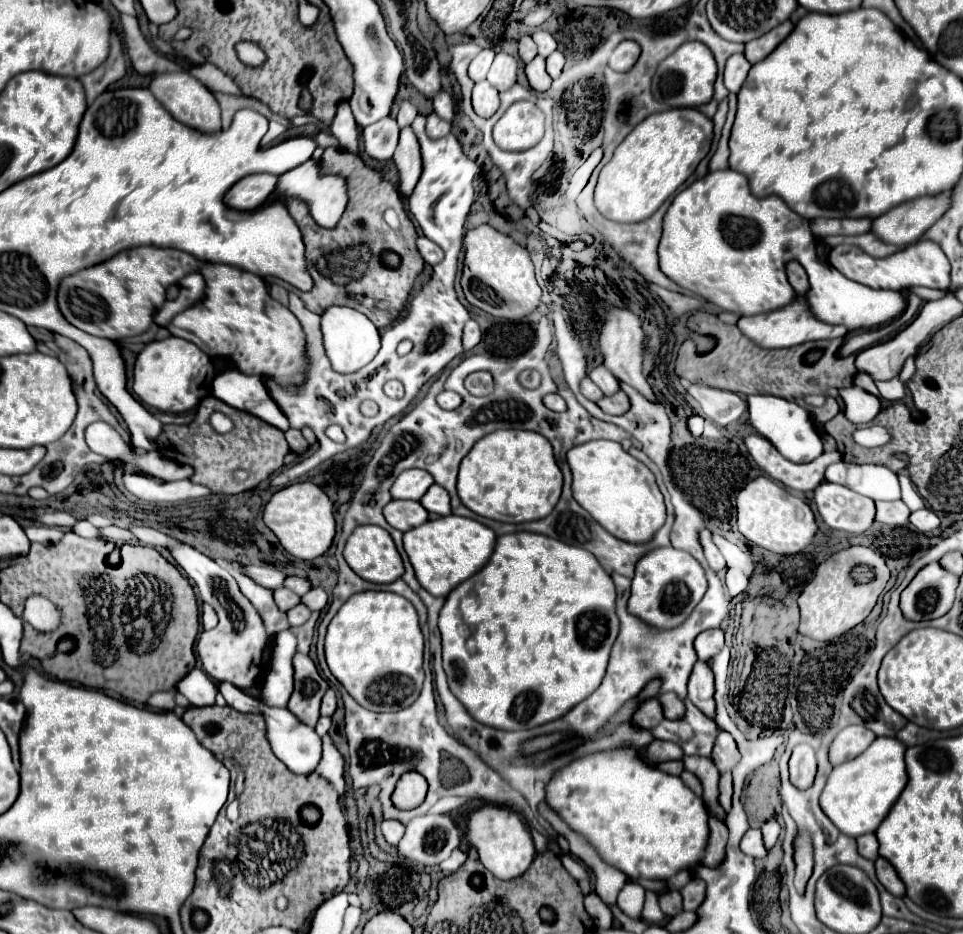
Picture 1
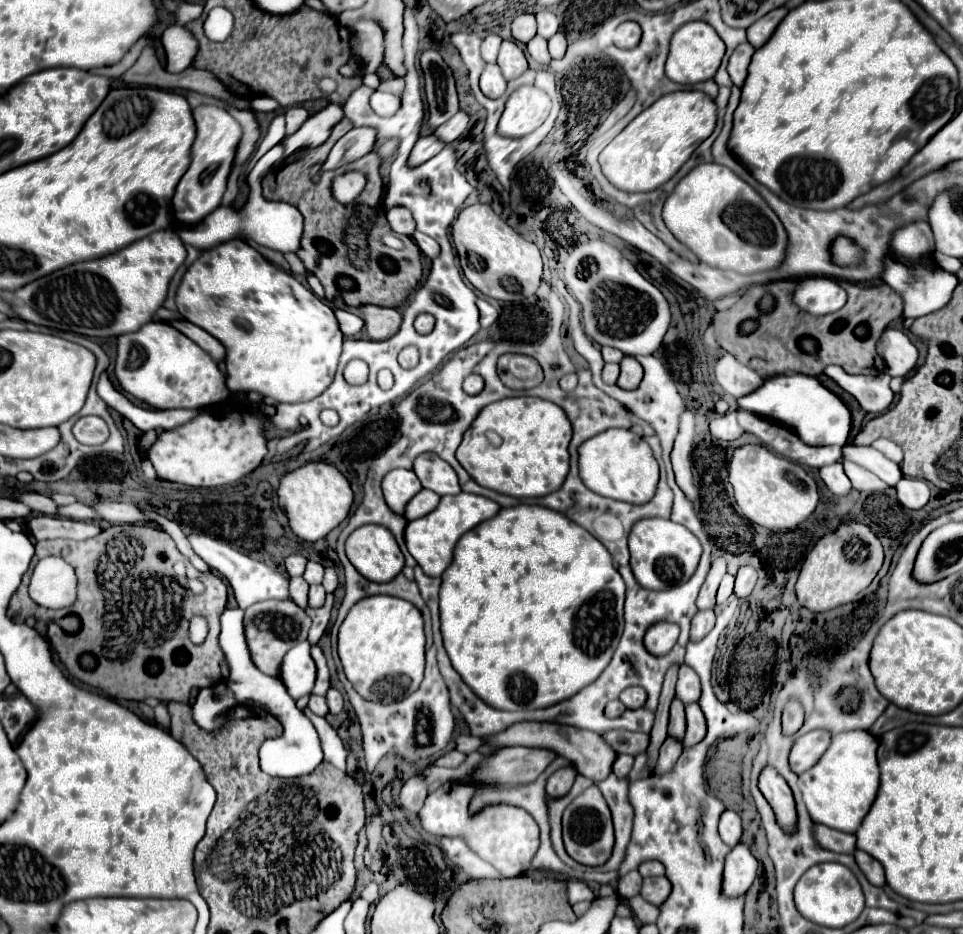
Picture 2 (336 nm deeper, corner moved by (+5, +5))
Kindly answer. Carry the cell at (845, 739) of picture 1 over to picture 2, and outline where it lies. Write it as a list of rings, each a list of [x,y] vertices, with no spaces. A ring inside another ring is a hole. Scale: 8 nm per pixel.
[[[812,730],[812,732],[796,738],[796,742],[790,750],[790,756],[788,756],[792,772],[802,774],[808,768],[812,768],[820,760],[820,756],[826,752],[826,748],[830,746],[830,738],[832,738],[832,734],[826,730]]]

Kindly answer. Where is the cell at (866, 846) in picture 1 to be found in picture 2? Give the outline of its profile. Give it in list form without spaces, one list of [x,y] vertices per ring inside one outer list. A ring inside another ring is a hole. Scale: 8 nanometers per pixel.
[[[814,824],[812,826],[812,836],[816,840],[816,844],[820,844],[820,848],[830,850],[830,852],[838,852],[838,854],[854,854],[856,850],[856,836],[854,834],[846,834],[822,824]]]

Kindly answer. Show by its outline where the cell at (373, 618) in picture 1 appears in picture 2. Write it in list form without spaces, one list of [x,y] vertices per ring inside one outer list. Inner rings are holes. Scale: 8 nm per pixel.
[[[368,596],[352,606],[338,634],[338,654],[356,692],[372,702],[392,704],[418,690],[424,674],[424,622],[420,610],[394,596]]]

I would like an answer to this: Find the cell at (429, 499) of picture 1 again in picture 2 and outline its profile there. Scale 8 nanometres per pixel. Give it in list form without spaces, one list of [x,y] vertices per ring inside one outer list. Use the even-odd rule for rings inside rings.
[[[432,452],[418,454],[412,470],[414,474],[418,474],[424,488],[434,490],[440,496],[460,492],[460,484],[454,468],[448,462],[444,462],[438,454],[432,454]]]

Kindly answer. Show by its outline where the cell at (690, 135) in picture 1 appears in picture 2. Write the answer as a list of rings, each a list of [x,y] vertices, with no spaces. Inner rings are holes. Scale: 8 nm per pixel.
[[[678,90],[662,96],[642,114],[638,114],[600,154],[600,166],[606,178],[624,192],[650,192],[668,182],[692,152],[704,142],[716,126],[718,108],[714,100],[700,90]]]

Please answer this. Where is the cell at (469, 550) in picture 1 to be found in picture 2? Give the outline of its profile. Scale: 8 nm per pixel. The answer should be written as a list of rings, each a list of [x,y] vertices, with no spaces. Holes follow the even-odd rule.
[[[460,492],[456,496],[442,496],[436,510],[432,510],[430,514],[426,514],[422,518],[416,518],[416,520],[408,522],[408,526],[404,530],[406,548],[414,556],[414,560],[420,564],[424,574],[442,576],[442,572],[452,562],[454,546],[460,540],[460,534],[464,534],[464,532],[472,530],[476,524],[492,518],[498,510],[500,510],[500,506],[494,500],[478,496],[478,494]]]

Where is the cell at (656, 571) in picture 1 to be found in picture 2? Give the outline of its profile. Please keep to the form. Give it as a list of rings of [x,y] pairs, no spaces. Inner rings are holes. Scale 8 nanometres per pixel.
[[[642,518],[636,522],[636,526],[630,530],[628,546],[632,572],[640,586],[648,590],[670,590],[678,584],[684,584],[694,574],[702,554],[698,538],[686,526],[666,518]]]

